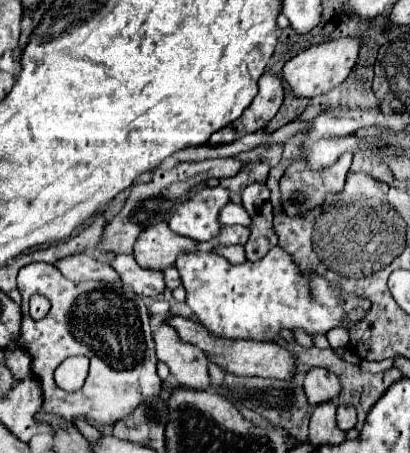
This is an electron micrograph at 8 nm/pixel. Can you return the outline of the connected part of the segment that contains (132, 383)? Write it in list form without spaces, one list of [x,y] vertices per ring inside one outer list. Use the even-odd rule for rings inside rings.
[[[29,263],[17,275],[17,289],[21,293],[23,311],[17,343],[25,353],[29,353],[31,371],[41,383],[43,411],[63,415],[69,423],[73,417],[89,417],[97,423],[115,423],[123,419],[123,415],[129,415],[149,395],[161,393],[149,313],[143,299],[131,287],[99,281],[73,283],[49,263]],[[33,293],[45,295],[51,301],[51,311],[41,321],[29,317],[29,297]],[[73,355],[89,359],[89,373],[79,391],[67,393],[55,385],[53,371]]]

